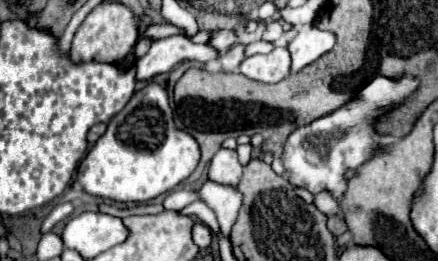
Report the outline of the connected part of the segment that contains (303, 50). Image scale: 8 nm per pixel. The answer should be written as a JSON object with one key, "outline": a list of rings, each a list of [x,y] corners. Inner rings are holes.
{"outline":[[[312,24],[300,26],[296,38],[286,46],[288,52],[290,52],[290,58],[292,58],[290,72],[292,74],[298,74],[304,66],[312,64],[322,54],[330,52],[332,46],[334,46],[334,42],[336,42],[336,38],[334,38],[332,32],[318,30]]]}

